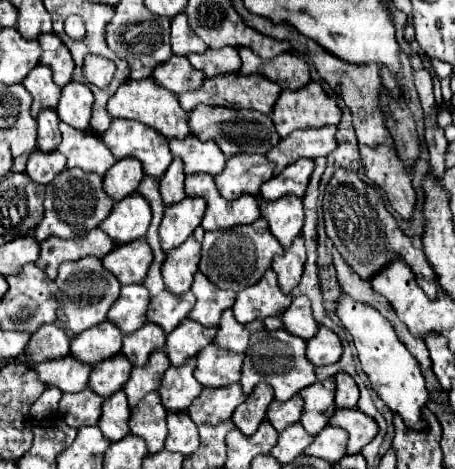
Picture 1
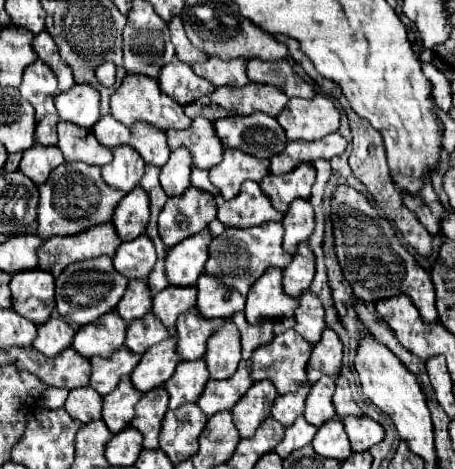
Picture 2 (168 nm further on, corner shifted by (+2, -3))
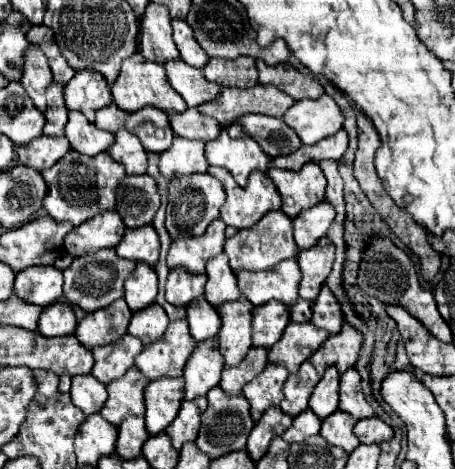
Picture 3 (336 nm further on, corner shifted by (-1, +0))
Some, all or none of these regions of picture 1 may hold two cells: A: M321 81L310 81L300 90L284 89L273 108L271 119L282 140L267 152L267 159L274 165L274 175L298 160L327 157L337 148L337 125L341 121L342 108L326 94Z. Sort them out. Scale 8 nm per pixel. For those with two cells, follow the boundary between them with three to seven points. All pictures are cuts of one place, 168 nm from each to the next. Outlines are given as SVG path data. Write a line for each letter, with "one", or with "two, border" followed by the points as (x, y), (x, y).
A: two, border (336, 125), (295, 129), (282, 138)

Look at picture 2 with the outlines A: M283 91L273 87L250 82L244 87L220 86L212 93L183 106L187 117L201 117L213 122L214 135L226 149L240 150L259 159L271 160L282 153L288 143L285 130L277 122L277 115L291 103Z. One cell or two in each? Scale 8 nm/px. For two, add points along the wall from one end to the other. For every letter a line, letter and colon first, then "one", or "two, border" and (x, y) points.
A: two, border (276, 117), (256, 112), (217, 118), (214, 122)

